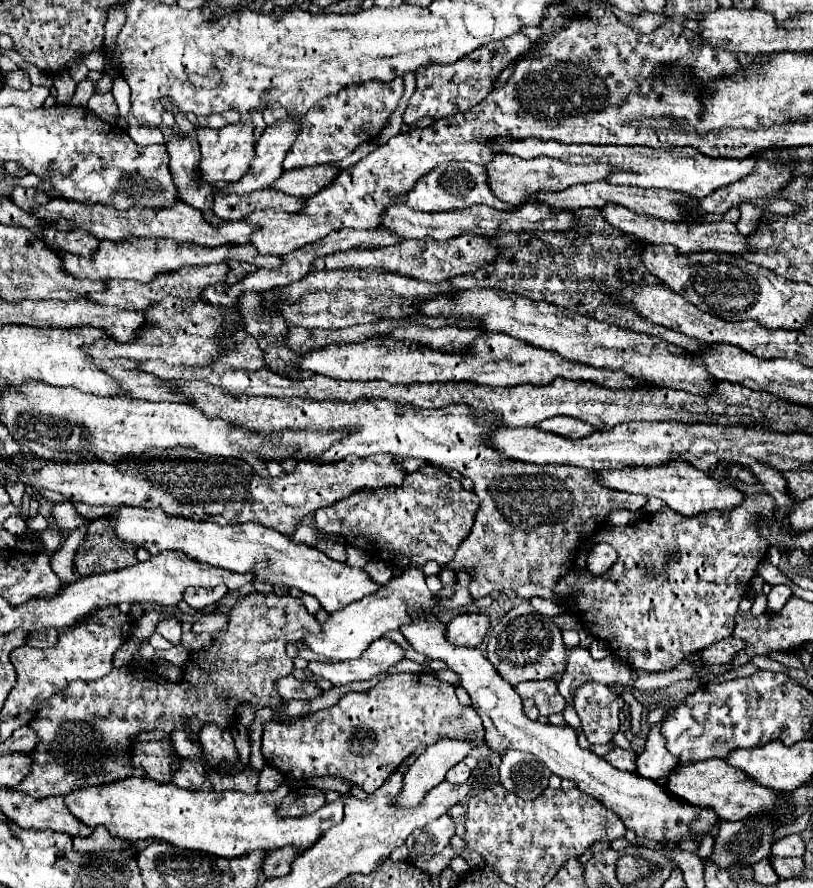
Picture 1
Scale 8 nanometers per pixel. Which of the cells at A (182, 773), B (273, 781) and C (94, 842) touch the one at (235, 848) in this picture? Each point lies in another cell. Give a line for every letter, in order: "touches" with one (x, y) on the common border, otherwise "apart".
A: touches (182, 787)
B: touches (272, 790)
C: touches (111, 834)

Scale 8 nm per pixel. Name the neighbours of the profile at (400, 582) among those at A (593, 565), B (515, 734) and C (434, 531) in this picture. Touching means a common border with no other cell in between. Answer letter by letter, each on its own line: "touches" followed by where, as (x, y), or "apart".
A: apart
B: touches (410, 616)
C: touches (413, 565)

